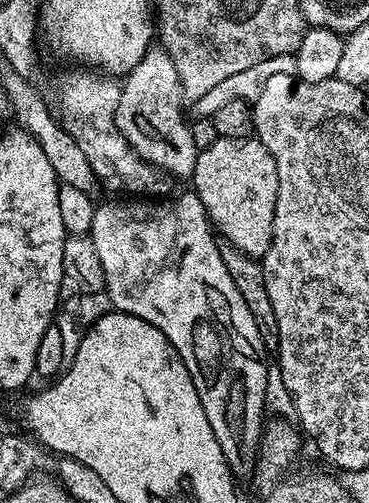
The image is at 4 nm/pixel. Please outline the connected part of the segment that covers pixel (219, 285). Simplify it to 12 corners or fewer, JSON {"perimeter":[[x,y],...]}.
{"perimeter":[[201,199],[100,204],[118,312],[173,343],[236,478],[265,428],[261,331]]}

